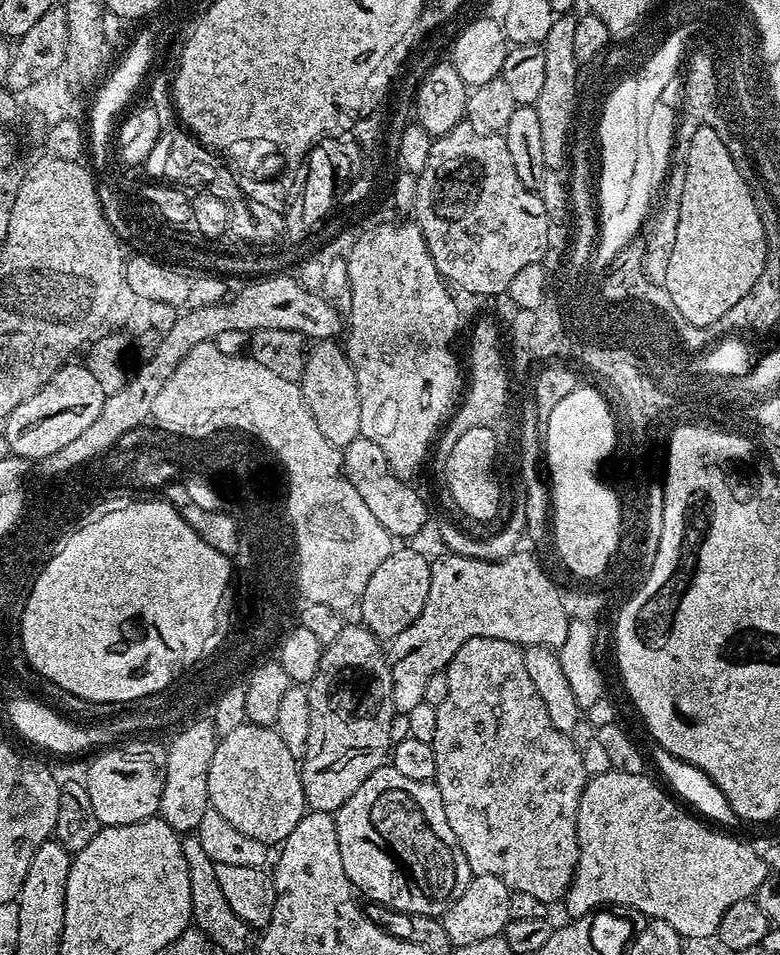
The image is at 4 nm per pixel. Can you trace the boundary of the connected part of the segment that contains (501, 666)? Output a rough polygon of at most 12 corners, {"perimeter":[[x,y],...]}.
{"perimeter":[[470,638],[431,746],[470,870],[546,905],[582,751],[519,644]]}

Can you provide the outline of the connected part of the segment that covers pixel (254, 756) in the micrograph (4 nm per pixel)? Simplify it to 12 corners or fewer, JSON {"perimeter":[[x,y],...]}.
{"perimeter":[[275,727],[217,742],[208,802],[279,845],[306,811],[298,760]]}

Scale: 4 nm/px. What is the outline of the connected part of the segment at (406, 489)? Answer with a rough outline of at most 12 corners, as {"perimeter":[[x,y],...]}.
{"perimeter":[[358,435],[342,449],[344,476],[393,538],[416,536],[424,500]]}

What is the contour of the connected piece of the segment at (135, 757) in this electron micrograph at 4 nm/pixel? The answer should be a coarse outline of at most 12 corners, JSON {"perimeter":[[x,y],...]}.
{"perimeter":[[156,742],[112,746],[88,768],[101,825],[160,811],[166,771]]}

